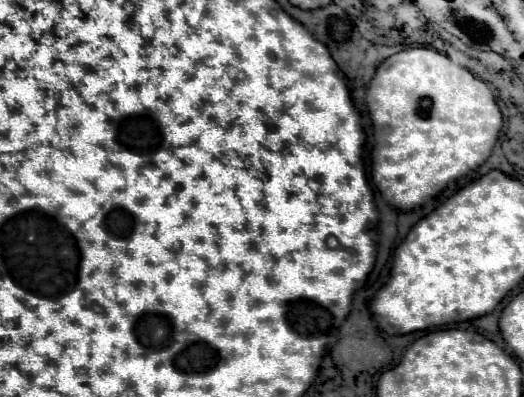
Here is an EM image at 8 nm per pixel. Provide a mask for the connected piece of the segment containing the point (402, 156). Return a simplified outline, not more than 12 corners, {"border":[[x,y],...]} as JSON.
{"border":[[432,47],[376,71],[372,181],[400,211],[492,153],[490,87]]}

